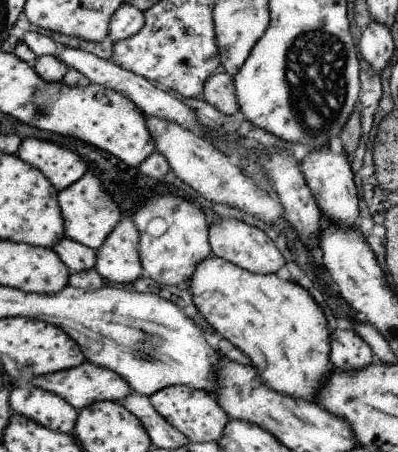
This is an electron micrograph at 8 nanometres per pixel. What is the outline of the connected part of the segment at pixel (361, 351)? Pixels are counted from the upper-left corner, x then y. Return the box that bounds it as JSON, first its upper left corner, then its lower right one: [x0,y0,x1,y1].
[329,325,375,370]

